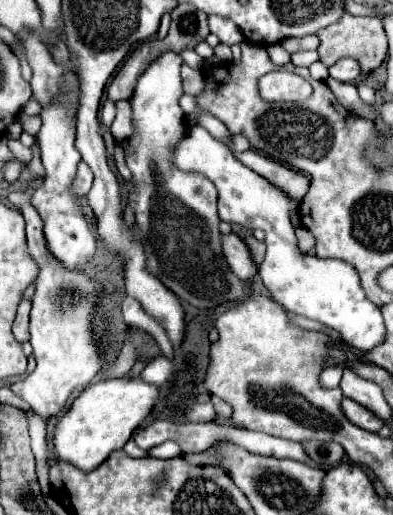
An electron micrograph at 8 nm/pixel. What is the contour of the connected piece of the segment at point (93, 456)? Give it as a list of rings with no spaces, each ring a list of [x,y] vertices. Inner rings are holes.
[[[115,378],[87,386],[57,420],[53,430],[53,452],[57,460],[69,462],[83,472],[95,470],[113,450],[121,450],[133,430],[145,420],[159,396],[157,386],[141,378]]]

